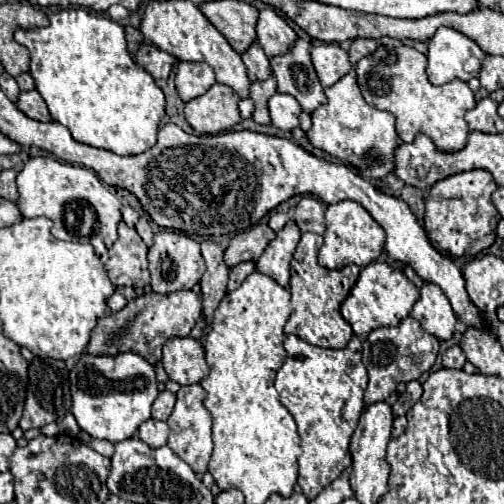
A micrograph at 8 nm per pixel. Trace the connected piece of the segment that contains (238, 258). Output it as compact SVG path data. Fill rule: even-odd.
M259 222L249 230L233 236L231 244L225 250L227 266L233 268L235 264L245 260L257 260L273 238L275 238L275 232L267 226L267 222Z

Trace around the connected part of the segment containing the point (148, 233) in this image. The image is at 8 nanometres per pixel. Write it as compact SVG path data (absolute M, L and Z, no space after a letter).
M139 218L139 222L135 224L135 228L137 228L139 236L143 238L143 242L145 242L147 246L151 246L151 240L153 240L153 230L151 230L149 220L147 220L147 218Z

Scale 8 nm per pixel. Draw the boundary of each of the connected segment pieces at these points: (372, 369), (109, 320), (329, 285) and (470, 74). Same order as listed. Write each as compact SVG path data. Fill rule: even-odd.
M409 316L395 328L373 330L363 342L361 352L369 374L369 386L365 390L365 406L369 406L371 402L387 400L399 382L411 382L417 380L423 372L429 372L439 352L439 340L433 334L425 332L419 322Z
M179 290L175 294L163 296L163 294L143 294L133 302L127 302L127 306L121 312L113 312L107 318L101 318L93 330L91 342L87 344L89 354L117 354L123 350L135 350L137 354L143 354L151 364L155 364L161 358L161 348L167 342L169 336L187 336L195 322L201 318L203 310L203 298L201 294L193 290Z
M313 232L301 234L301 242L291 260L289 290L291 290L293 312L285 324L285 334L295 334L295 336L303 338L305 342L323 346L323 348L345 348L353 336L353 330L343 320L339 306L345 300L345 296L349 294L351 286L355 284L361 268L355 264L349 264L341 270L327 270L327 268L319 266L317 256L319 256L321 246L323 246L321 234L313 234Z
M439 28L427 42L427 78L431 84L477 77L485 52L465 34L453 28Z

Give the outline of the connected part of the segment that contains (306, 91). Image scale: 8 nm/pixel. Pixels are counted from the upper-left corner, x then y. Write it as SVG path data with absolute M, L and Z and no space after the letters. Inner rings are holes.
M297 38L285 54L273 56L271 70L279 84L277 90L291 94L305 112L313 112L319 104L327 100L323 86L311 64L307 40Z

